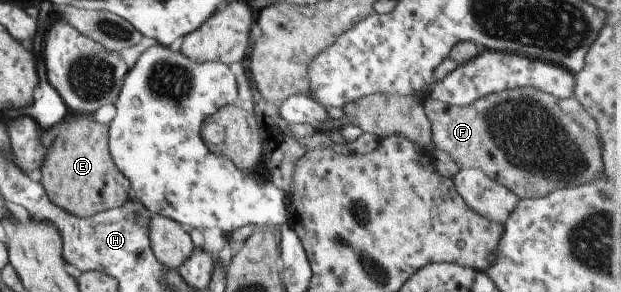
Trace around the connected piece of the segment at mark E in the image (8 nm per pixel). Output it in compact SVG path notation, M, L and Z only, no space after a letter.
M69 113L65 130L46 146L45 162L38 173L49 200L73 216L90 217L120 207L129 200L132 186L111 158L109 125L95 121L91 114Z

